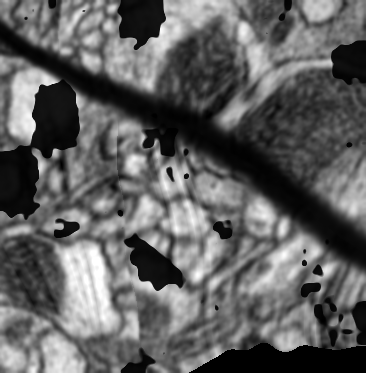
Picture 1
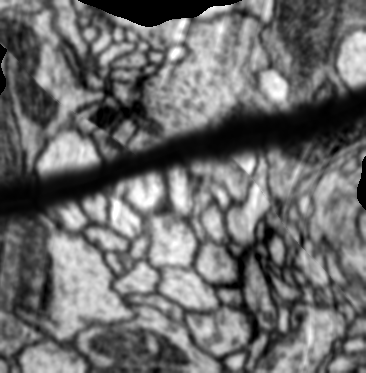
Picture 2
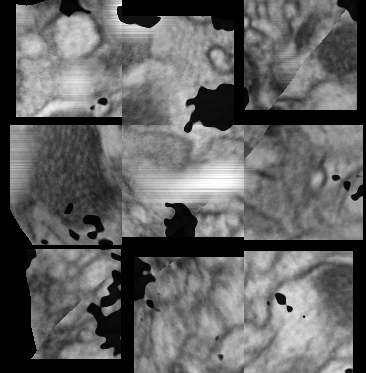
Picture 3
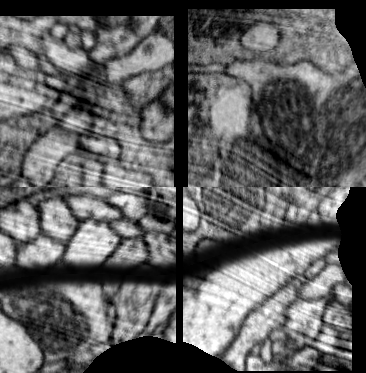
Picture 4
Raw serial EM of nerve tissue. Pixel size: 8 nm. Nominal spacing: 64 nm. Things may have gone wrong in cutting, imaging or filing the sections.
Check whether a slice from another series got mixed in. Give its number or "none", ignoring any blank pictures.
none

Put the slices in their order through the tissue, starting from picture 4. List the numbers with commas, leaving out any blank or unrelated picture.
4, 3, 2, 1

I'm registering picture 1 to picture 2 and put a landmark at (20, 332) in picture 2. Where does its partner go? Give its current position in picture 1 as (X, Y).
(34, 319)

